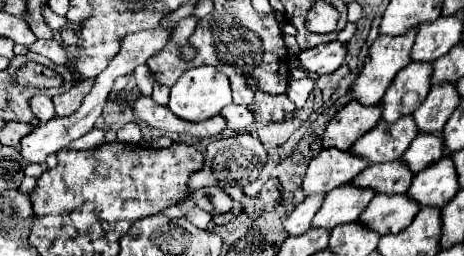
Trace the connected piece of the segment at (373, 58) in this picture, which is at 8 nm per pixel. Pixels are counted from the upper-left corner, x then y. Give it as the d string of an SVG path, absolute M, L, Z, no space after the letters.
M415 31L411 35L389 37L379 35L365 57L359 77L351 85L351 95L361 105L375 105L385 95L395 75L411 63L411 47L415 43Z

